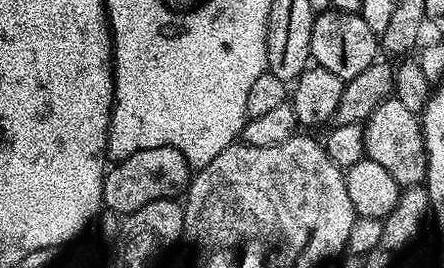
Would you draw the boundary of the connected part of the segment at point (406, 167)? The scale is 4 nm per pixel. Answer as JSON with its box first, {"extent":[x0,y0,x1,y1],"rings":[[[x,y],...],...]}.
{"extent":[363,96,426,188],"rings":[[[392,96],[376,107],[363,129],[367,159],[389,170],[402,188],[423,183],[426,172],[425,142],[417,113],[408,110]]]}

